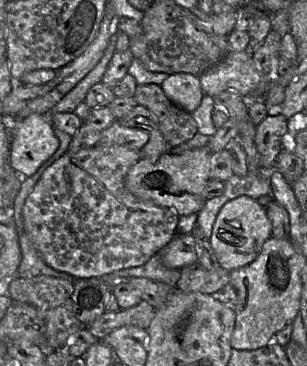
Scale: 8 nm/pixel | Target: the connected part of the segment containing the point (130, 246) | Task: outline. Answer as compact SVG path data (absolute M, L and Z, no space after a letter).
M99 146L85 148L78 152L67 151L63 156L52 163L42 174L33 190L25 200L22 218L26 232L39 251L44 261L54 270L64 272L74 279L88 279L103 277L123 269L135 268L147 263L152 256L161 252L165 246L177 235L177 225L180 216L173 209L159 206L151 201L141 200L130 193L125 186L125 178L129 169L142 158L141 152L126 146Z

